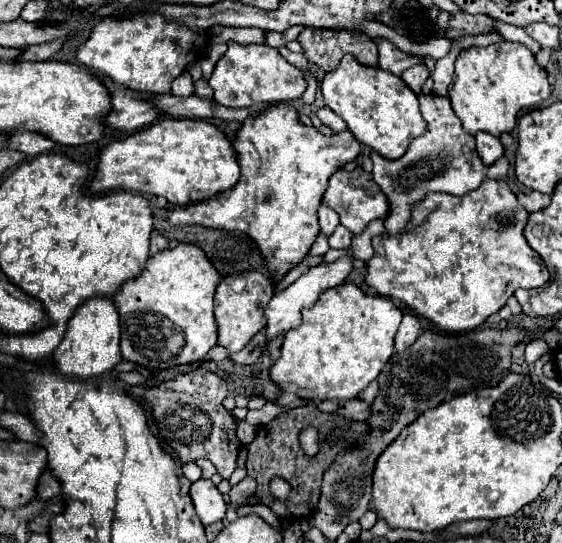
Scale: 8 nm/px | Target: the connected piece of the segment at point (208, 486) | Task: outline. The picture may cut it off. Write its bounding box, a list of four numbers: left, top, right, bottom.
[191,478,227,526]

